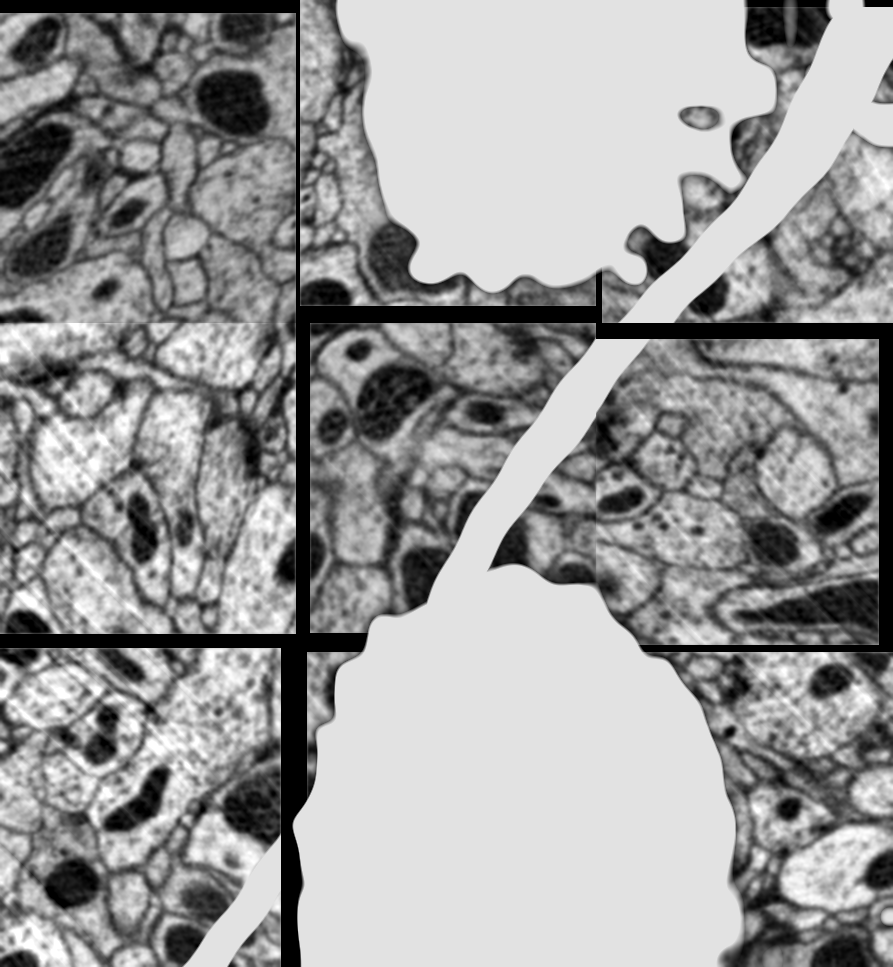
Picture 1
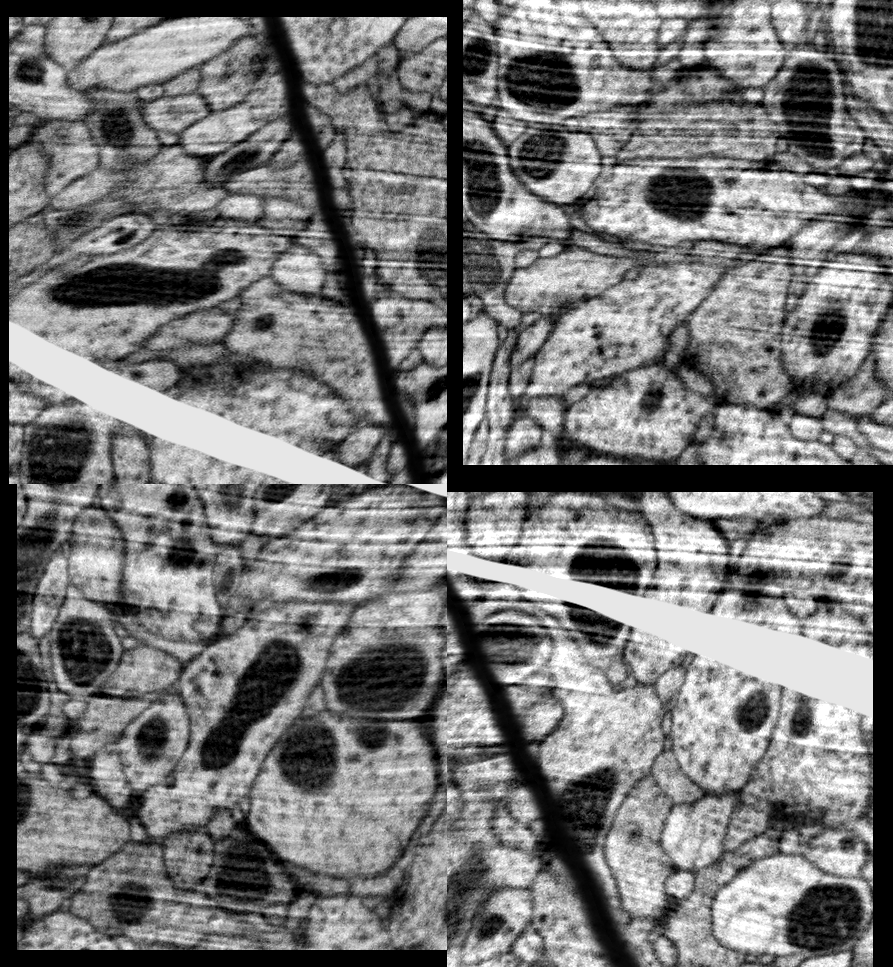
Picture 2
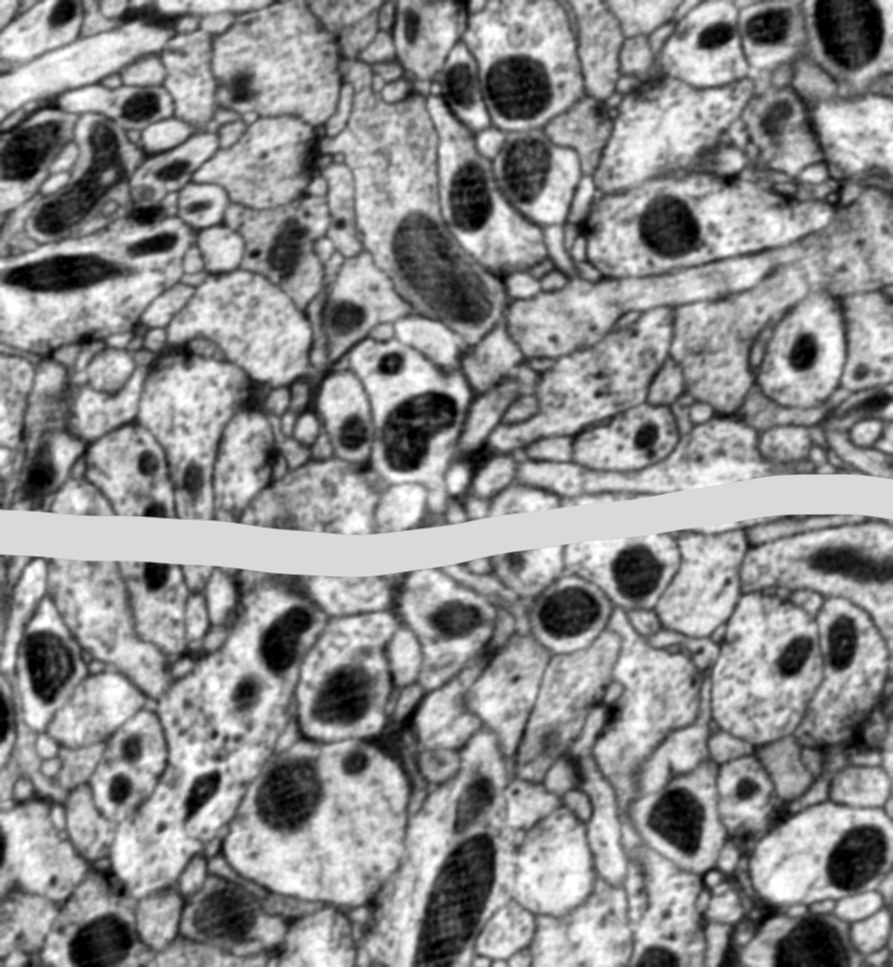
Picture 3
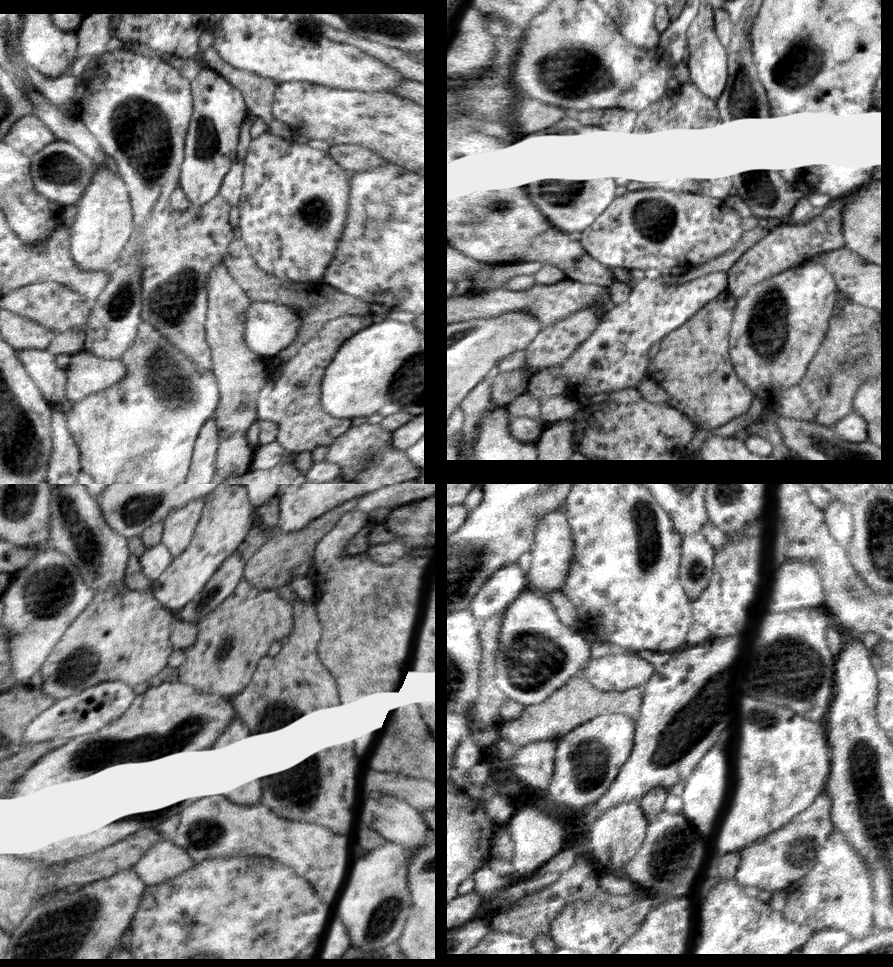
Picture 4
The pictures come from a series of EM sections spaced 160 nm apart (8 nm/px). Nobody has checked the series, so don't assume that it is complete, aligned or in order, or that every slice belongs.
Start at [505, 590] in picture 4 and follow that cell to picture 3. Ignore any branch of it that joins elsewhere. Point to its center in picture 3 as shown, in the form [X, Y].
[28, 592]

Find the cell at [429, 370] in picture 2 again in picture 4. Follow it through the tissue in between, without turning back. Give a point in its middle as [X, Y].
[451, 358]

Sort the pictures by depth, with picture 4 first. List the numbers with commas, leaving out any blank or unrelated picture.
4, 2, 3, 1

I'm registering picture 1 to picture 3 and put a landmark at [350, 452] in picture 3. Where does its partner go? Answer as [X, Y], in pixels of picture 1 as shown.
[336, 435]

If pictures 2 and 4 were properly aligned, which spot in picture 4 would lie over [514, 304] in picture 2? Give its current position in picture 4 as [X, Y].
[506, 324]

